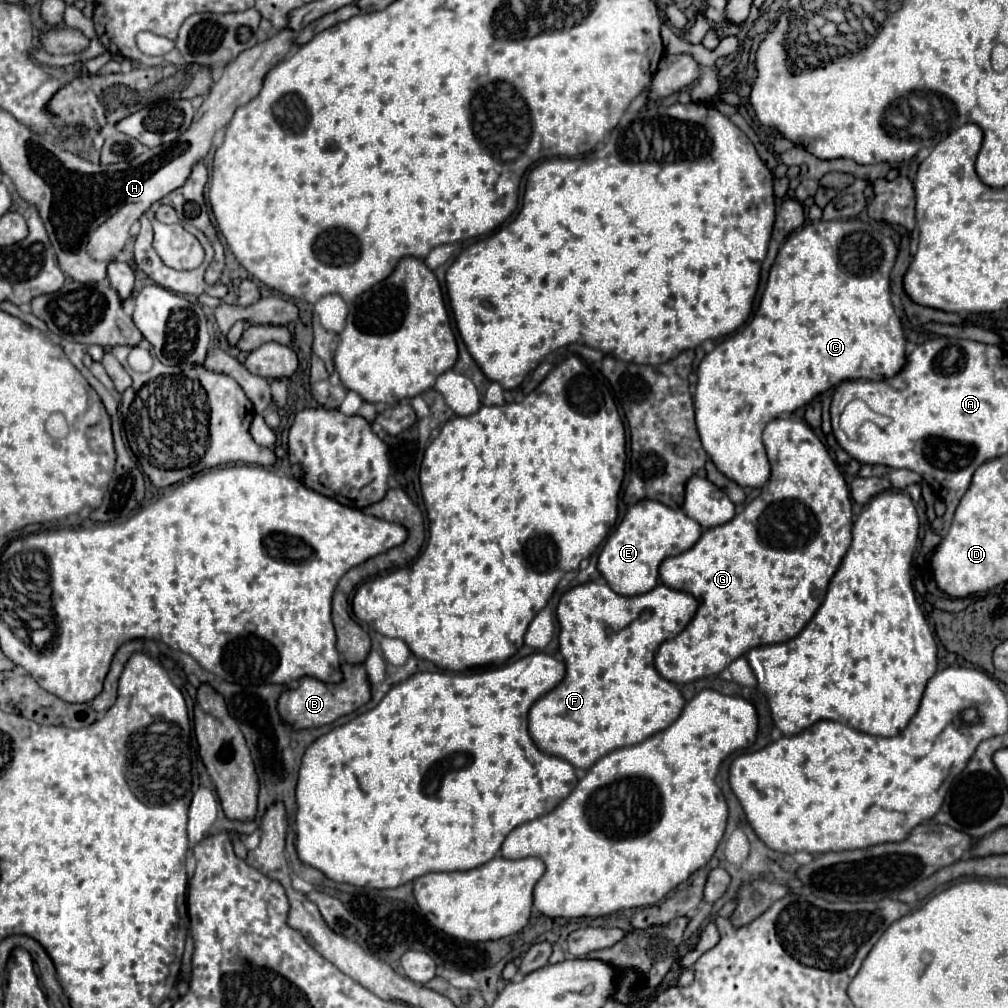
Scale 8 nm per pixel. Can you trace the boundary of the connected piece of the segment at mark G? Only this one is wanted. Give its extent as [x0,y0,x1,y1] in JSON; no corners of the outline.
[654,419,853,683]

